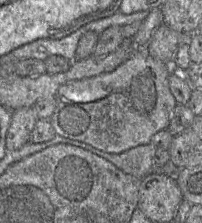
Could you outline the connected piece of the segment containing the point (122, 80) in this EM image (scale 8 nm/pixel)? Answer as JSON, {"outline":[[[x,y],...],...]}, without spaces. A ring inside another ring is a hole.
{"outline":[[[139,50],[112,71],[60,86],[55,110],[49,119],[55,134],[112,154],[150,144],[153,135],[167,129],[171,114],[178,104],[169,90],[168,77],[171,72],[170,64],[149,56],[145,50]]]}

